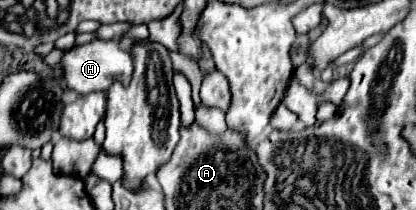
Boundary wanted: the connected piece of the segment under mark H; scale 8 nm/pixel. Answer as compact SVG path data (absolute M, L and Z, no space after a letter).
M92 40L82 46L70 48L64 58L64 78L70 90L76 90L78 94L90 94L90 92L106 92L110 84L122 82L124 86L130 84L132 72L134 72L134 58L132 52L120 46L120 40Z

